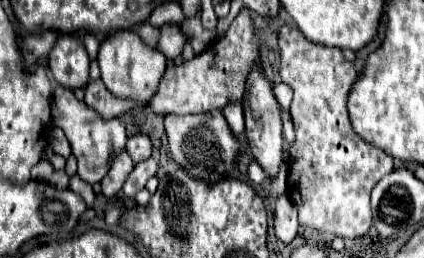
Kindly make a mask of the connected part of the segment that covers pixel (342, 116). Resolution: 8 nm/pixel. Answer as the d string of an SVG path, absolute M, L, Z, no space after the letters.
M283 25L277 37L279 75L293 89L291 117L297 141L289 147L289 197L299 209L299 223L327 235L355 239L371 227L369 195L381 177L393 171L391 155L355 135L347 115L347 91L359 77L339 47L309 43L295 25Z

